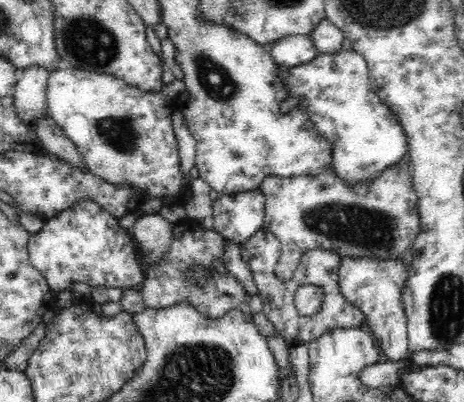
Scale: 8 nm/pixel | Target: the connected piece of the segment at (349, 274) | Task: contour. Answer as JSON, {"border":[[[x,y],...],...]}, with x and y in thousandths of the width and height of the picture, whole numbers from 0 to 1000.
{"border":[[[735,639],[731,709],[754,756],[787,781],[789,803],[806,831],[813,861],[838,898],[879,893],[881,848],[875,771],[866,739],[881,674],[866,642]]]}

